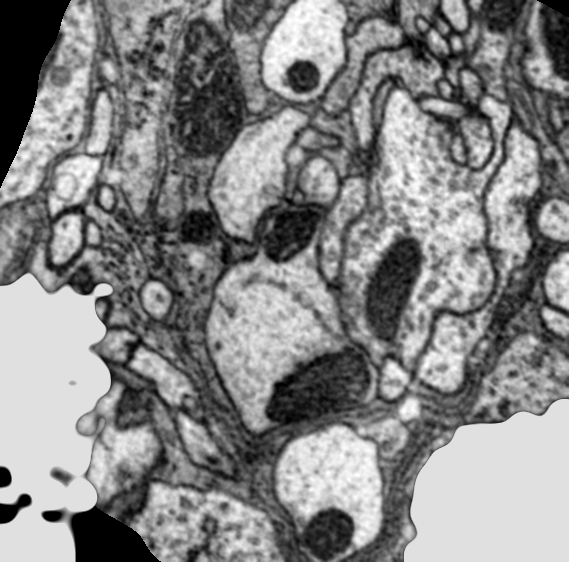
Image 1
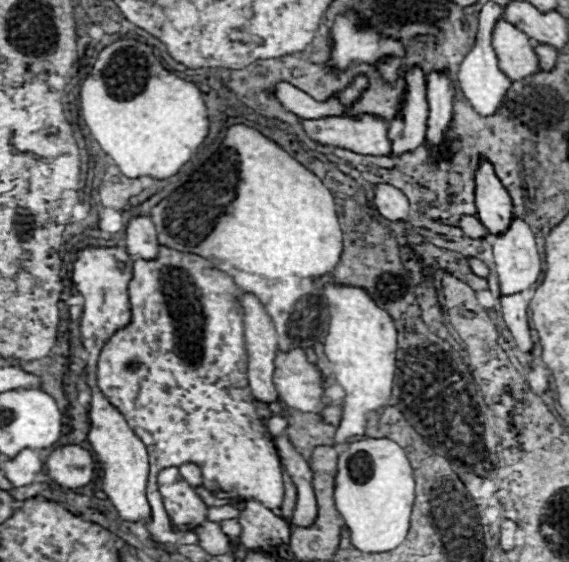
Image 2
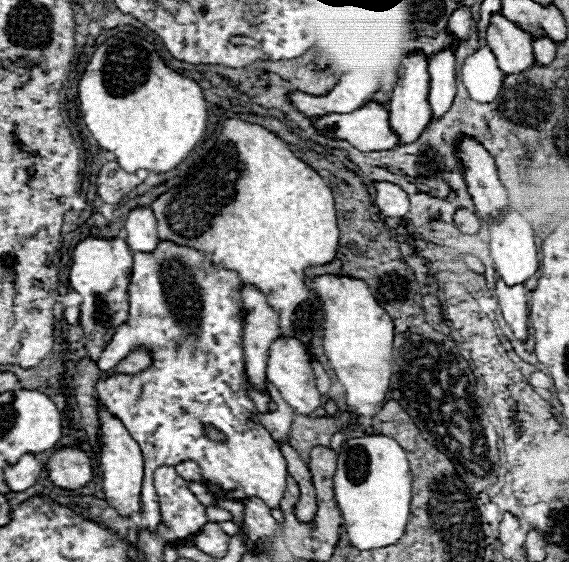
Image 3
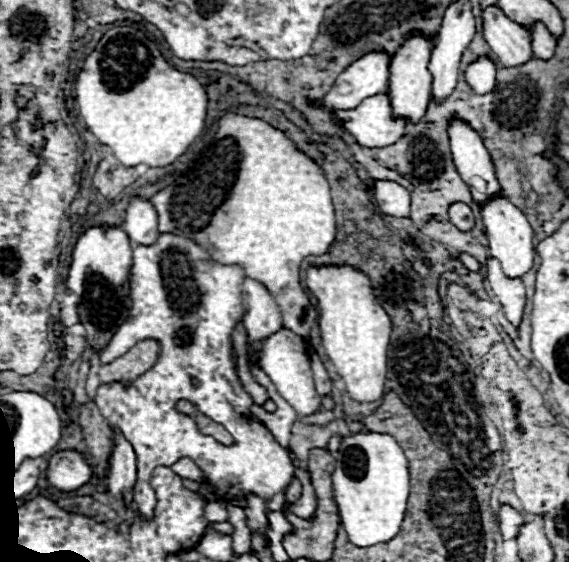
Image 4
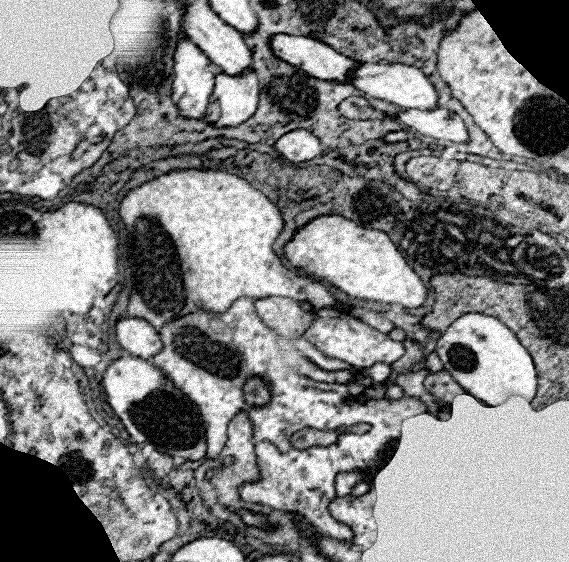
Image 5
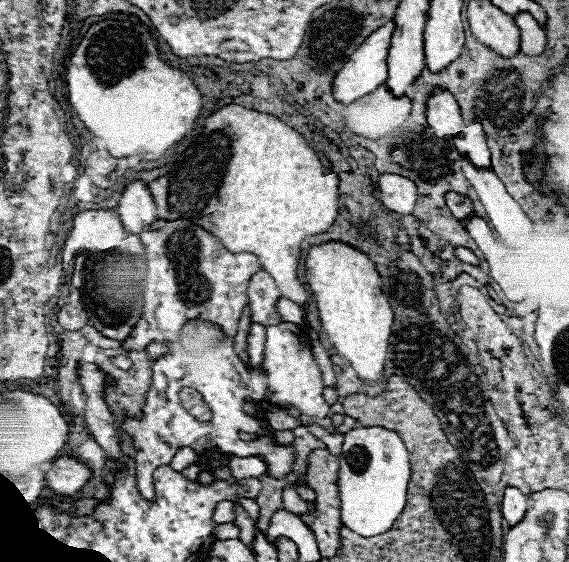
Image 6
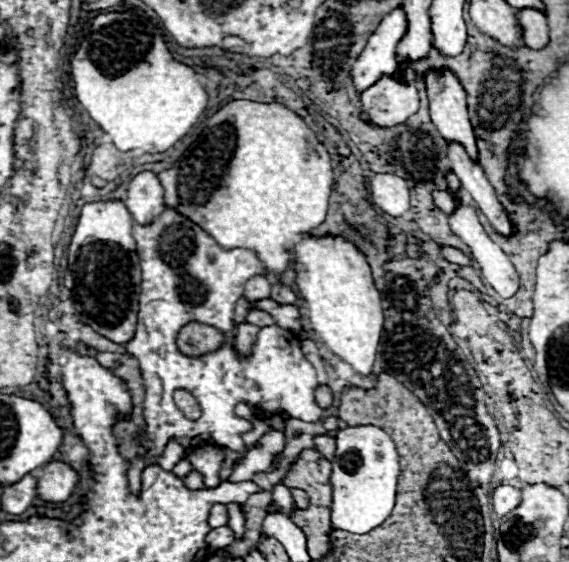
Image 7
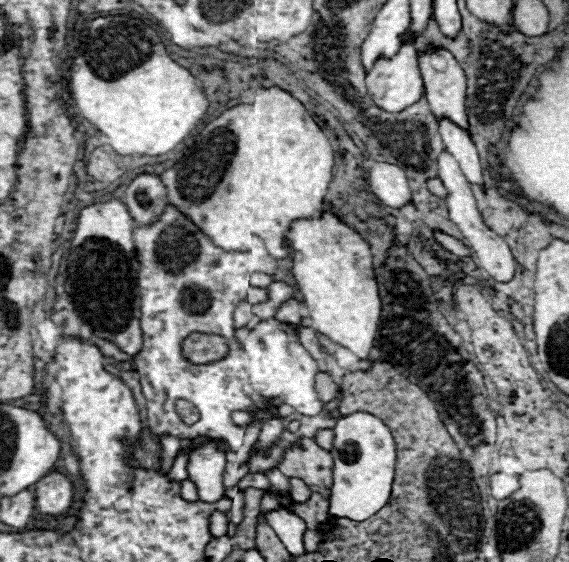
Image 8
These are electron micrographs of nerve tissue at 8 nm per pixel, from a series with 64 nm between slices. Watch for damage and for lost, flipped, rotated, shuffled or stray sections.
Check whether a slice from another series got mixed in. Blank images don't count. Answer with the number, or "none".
none

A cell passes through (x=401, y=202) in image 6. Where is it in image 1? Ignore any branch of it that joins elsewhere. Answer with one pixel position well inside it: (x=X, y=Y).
(x=156, y=296)

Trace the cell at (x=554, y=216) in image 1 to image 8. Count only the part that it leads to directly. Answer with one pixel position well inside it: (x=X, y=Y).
(x=54, y=495)

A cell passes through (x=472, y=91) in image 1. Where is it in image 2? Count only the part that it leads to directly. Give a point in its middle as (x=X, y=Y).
(x=212, y=540)

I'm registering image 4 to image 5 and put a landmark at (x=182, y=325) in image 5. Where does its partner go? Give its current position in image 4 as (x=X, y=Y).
(x=182, y=238)

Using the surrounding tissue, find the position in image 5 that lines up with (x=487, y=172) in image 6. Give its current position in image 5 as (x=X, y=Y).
(x=344, y=66)

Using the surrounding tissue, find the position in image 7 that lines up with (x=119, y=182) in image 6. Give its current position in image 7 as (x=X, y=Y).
(x=126, y=180)

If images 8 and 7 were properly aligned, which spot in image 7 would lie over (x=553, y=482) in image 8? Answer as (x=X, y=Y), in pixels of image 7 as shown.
(x=553, y=490)

